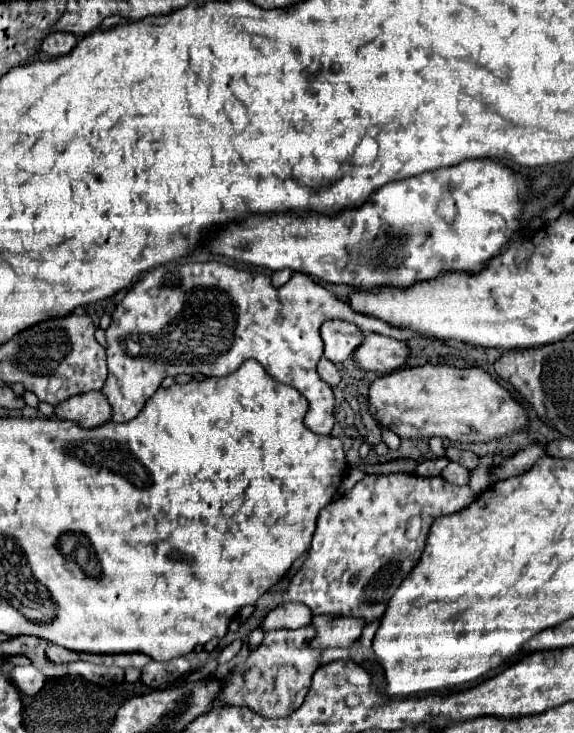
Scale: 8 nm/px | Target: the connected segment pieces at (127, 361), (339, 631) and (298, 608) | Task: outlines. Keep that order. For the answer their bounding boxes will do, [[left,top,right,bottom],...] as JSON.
[[101,261,421,435],[307,615,361,649],[259,603,311,633]]

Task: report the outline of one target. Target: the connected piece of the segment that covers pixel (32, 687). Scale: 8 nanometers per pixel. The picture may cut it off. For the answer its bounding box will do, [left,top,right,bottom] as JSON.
[9,667,47,695]

